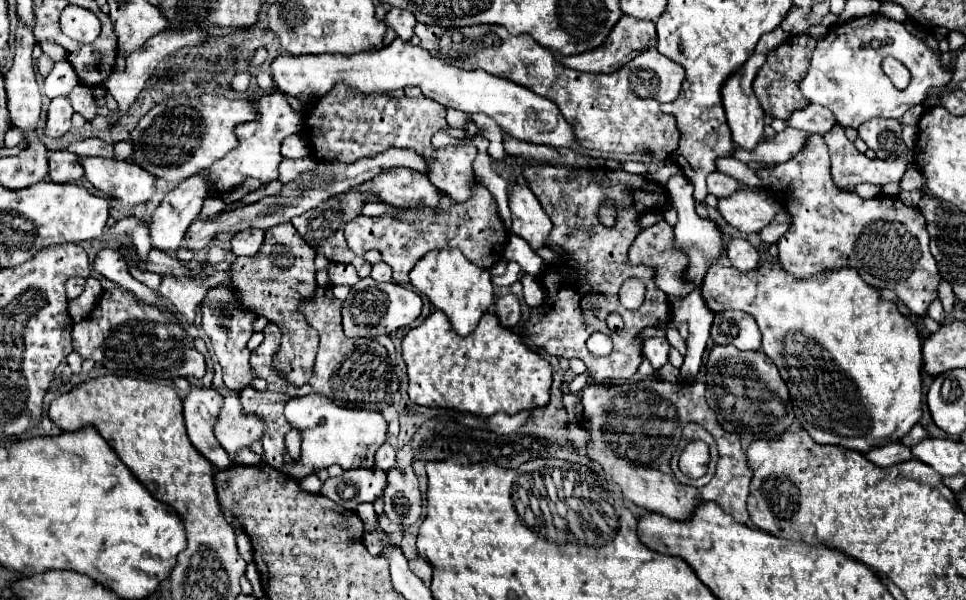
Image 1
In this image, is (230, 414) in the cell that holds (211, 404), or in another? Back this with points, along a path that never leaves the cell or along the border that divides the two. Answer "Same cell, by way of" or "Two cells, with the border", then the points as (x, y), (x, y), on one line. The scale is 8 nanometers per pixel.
Two cells, with the border (224, 396), (223, 408), (219, 413), (214, 432), (215, 437), (217, 437), (223, 449), (227, 451), (233, 461)

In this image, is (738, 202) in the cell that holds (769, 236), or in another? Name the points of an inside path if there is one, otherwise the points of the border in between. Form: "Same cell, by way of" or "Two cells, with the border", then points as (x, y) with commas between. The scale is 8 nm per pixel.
Two cells, with the border (760, 234), (762, 230), (765, 230), (765, 227), (768, 227), (772, 222), (776, 220), (777, 215), (780, 214), (780, 210), (783, 209)

